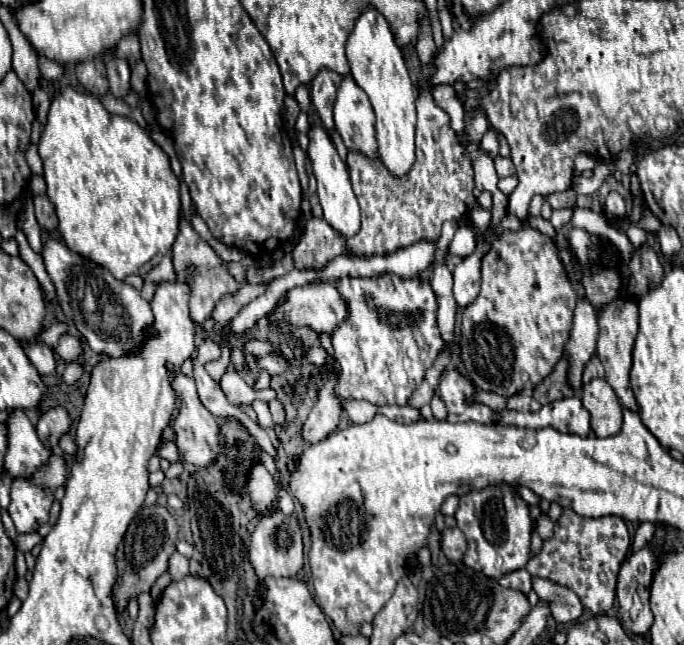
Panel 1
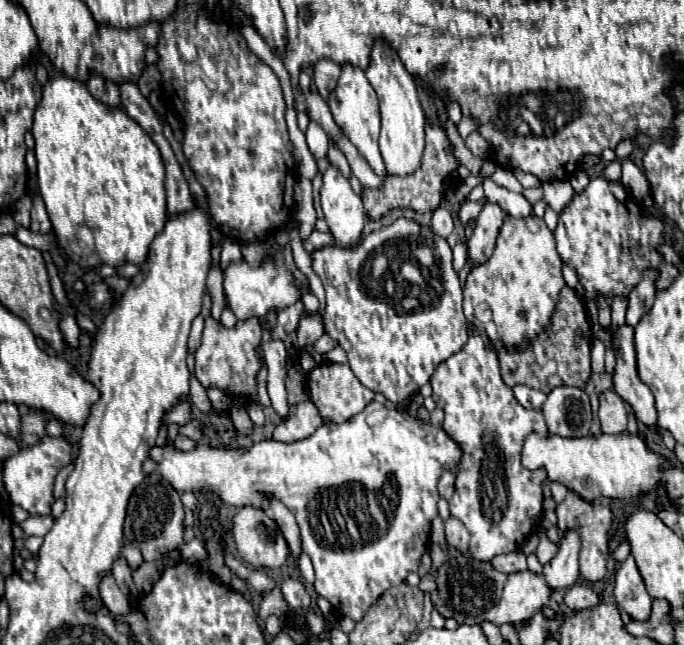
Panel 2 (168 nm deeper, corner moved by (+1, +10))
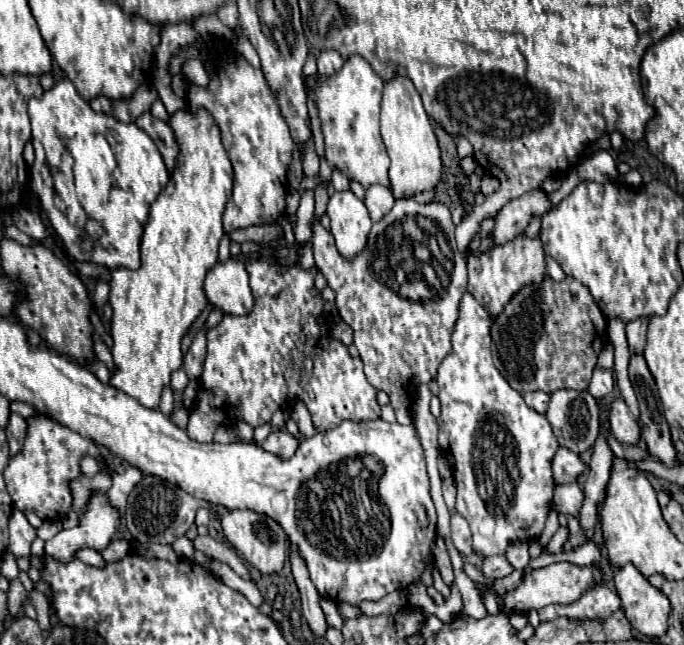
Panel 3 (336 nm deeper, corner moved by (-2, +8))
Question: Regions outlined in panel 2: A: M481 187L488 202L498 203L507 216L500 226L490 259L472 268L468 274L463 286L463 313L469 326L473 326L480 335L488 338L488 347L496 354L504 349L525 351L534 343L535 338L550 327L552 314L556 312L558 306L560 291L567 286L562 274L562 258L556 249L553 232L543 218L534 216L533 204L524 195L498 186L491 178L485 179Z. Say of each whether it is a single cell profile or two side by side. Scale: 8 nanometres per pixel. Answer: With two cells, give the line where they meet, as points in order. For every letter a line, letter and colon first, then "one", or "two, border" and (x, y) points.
A: two, border (507, 216), (515, 218), (533, 216)

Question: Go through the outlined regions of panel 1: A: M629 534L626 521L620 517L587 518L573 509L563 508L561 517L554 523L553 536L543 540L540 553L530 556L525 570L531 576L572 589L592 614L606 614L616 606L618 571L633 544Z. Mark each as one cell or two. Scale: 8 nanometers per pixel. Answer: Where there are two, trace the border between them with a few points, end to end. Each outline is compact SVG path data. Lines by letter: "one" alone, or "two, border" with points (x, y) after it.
A: one

